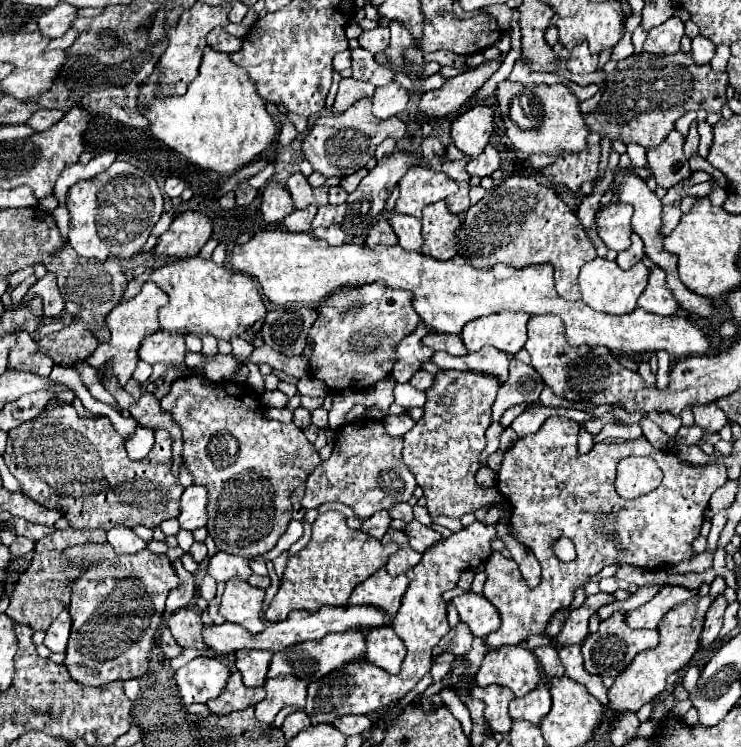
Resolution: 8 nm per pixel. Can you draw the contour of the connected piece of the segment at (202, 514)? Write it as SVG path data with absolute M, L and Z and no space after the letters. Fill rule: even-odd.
M189 485L185 487L183 495L181 495L181 513L179 513L179 525L183 529L197 529L197 527L205 527L207 523L207 489L203 489L201 485Z

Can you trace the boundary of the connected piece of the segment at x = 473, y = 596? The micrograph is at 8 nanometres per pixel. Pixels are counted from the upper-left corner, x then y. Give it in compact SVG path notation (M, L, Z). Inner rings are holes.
M465 591L457 597L453 597L453 605L457 607L461 621L465 621L469 625L473 635L487 637L489 633L497 631L501 625L499 611L483 595Z

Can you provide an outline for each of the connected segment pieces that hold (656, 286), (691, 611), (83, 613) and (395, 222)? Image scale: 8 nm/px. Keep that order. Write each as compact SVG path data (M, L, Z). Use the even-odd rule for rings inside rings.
M659 267L649 269L649 283L641 297L637 299L637 305L645 311L657 313L657 315L675 315L679 305L671 291L667 289L667 275Z
M709 595L701 599L693 597L683 605L677 605L663 617L663 621L657 627L659 645L655 649L637 653L631 665L621 675L617 675L615 683L611 685L609 701L613 711L637 711L643 703L649 703L655 695L659 695L665 689L665 679L671 673L679 671L683 665L689 663L689 659L699 649L699 637L703 633L707 609L709 609Z
M85 543L65 549L63 559L67 559L71 565L79 565L83 571L81 577L71 583L69 613L73 619L73 627L65 659L71 677L77 677L77 681L87 681L87 685L105 685L115 679L125 681L147 673L149 653L155 645L155 633L163 621L161 615L165 609L165 599L181 583L167 555L155 555L149 549L131 555L117 555L109 543Z
M393 211L389 217L389 223L391 223L395 235L399 237L399 245L403 249L409 249L409 251L421 249L423 239L421 239L421 221L419 219Z

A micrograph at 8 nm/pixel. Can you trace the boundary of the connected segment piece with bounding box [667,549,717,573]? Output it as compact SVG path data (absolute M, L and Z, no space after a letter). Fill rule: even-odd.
M713 549L713 551L705 551L705 553L699 553L699 555L695 555L695 559L691 559L691 561L685 561L685 563L679 563L679 565L669 567L667 573L689 573L689 571L693 571L693 573L703 573L705 569L711 567L715 551L717 551L717 549Z

